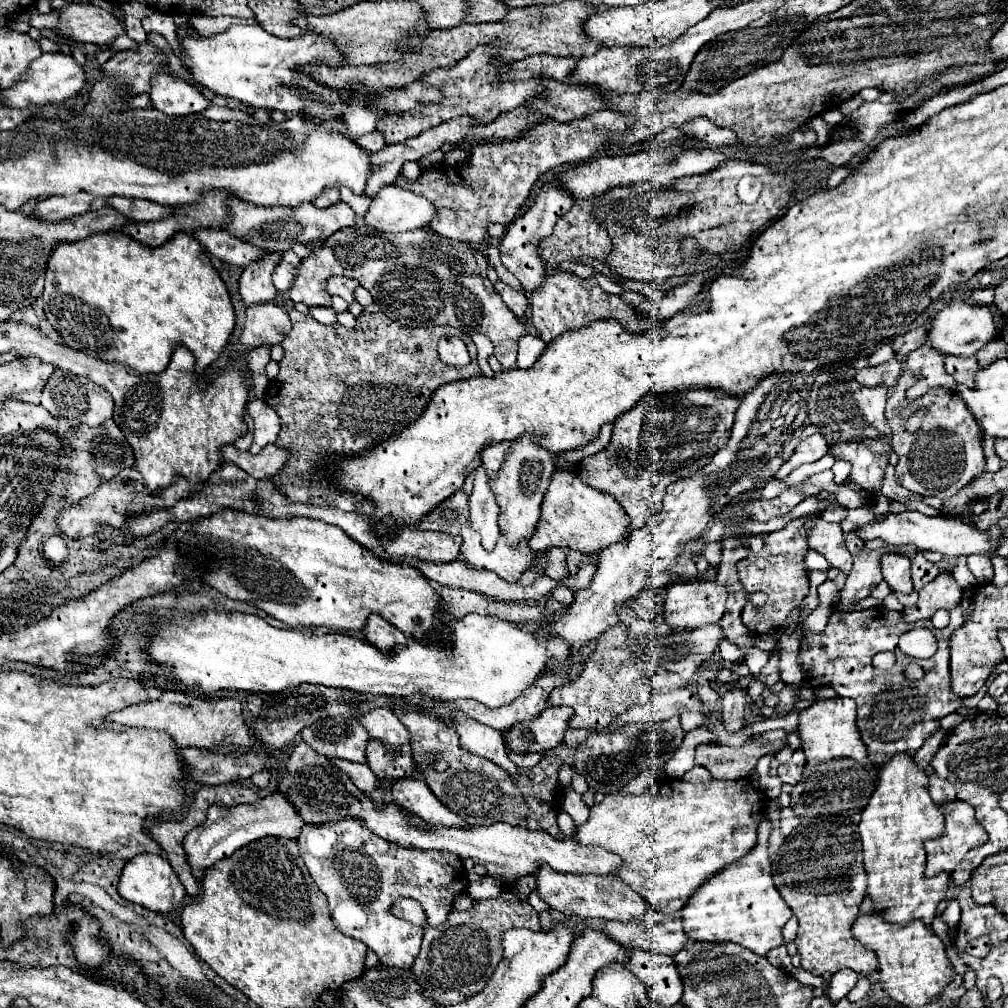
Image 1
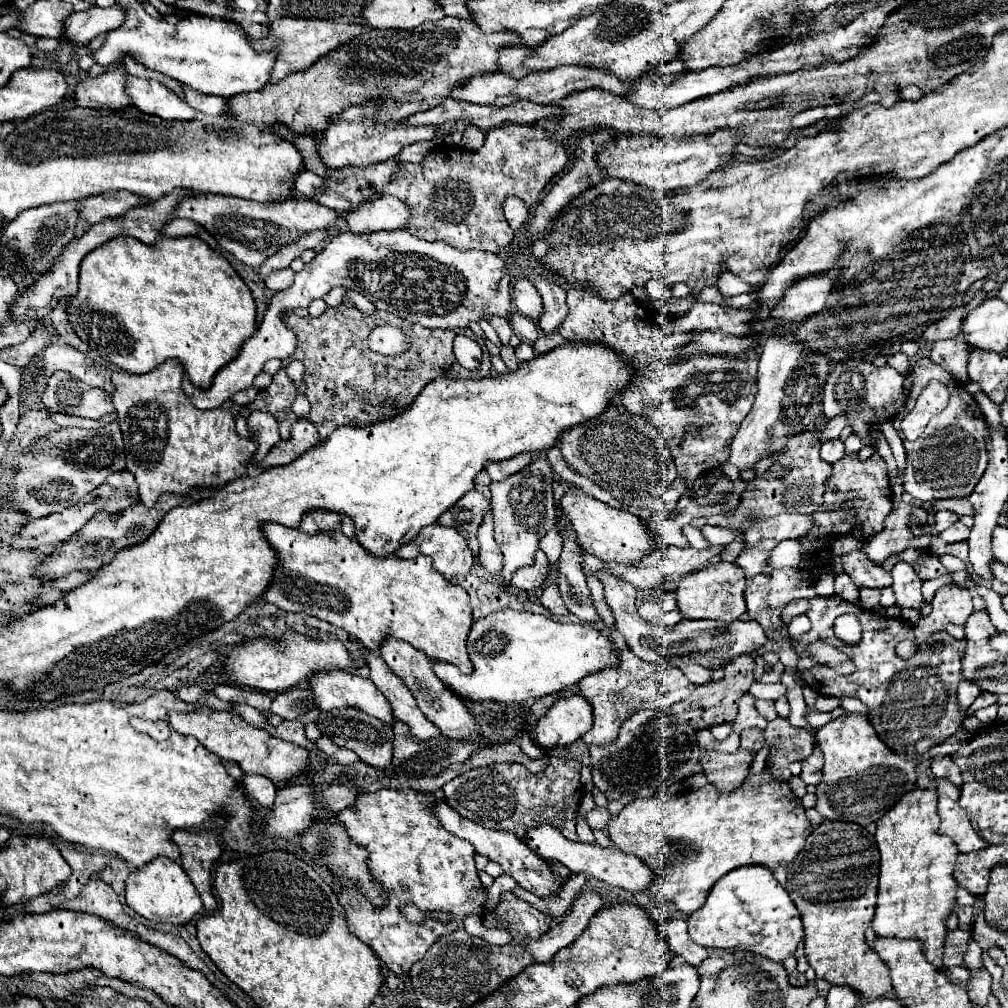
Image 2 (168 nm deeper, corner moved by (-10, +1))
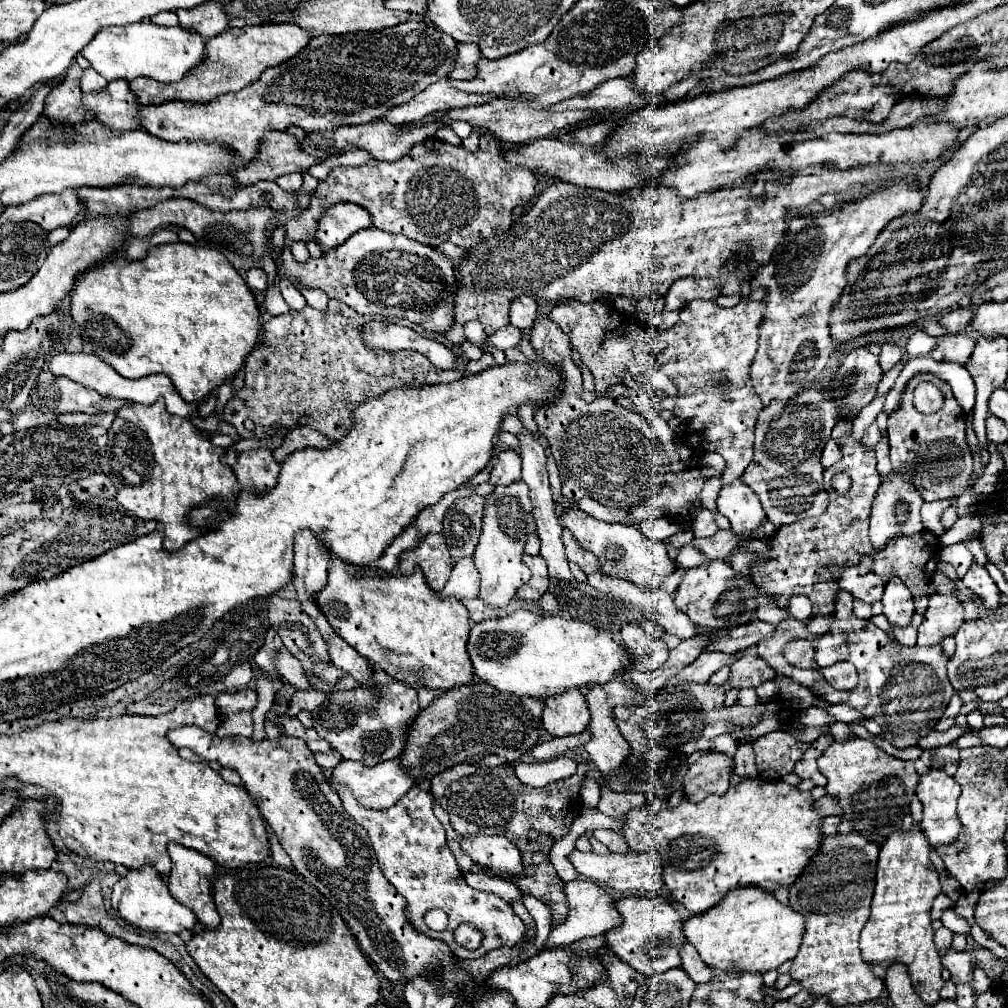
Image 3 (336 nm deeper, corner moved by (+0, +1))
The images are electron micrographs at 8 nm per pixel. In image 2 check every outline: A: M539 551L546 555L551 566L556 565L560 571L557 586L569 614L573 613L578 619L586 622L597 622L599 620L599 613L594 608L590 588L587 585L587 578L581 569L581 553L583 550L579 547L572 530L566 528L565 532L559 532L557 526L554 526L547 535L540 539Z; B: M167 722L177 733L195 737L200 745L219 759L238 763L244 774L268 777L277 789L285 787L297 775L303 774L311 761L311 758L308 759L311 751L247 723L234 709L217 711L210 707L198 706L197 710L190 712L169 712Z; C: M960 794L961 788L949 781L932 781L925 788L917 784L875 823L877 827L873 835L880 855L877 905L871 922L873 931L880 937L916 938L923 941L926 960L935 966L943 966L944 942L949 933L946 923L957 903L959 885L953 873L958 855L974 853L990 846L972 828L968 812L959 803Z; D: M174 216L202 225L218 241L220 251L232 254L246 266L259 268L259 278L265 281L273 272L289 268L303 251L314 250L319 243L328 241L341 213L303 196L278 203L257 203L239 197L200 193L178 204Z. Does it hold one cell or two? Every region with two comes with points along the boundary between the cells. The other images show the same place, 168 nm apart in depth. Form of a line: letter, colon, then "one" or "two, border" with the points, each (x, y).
A: two, border (561, 532), (562, 547), (556, 565)
B: one
C: two, border (935, 782), (936, 811), (940, 820), (937, 832), (946, 835), (959, 852)
D: two, border (328, 233), (319, 229), (302, 234), (268, 256), (259, 268)

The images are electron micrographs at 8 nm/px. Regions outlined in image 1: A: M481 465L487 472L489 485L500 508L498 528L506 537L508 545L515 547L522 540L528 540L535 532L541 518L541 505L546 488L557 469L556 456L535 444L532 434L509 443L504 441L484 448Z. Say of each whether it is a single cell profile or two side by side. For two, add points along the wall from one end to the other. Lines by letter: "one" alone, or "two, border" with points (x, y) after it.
A: two, border (511, 443), (508, 447), (508, 455), (497, 472), (497, 476), (491, 479)

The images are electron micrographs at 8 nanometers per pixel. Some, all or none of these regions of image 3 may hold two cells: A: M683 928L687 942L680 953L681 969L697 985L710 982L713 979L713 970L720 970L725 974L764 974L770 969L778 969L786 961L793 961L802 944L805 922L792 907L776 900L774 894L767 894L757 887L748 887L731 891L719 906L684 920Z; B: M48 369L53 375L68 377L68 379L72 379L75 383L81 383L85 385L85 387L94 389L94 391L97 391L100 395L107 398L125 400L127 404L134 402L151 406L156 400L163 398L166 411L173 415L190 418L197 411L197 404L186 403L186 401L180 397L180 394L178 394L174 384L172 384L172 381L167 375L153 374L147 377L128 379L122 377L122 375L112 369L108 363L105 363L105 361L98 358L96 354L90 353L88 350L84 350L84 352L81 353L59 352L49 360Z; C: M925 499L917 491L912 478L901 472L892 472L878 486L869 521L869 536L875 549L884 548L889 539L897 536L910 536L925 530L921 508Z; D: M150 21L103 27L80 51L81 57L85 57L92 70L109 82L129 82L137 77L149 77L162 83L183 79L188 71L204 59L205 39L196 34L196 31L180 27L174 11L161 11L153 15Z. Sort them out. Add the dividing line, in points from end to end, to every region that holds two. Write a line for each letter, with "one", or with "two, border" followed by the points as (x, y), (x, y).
A: two, border (687, 942), (692, 945), (701, 960), (712, 970)
B: one
C: one
D: two, border (150, 22), (160, 26), (178, 26)

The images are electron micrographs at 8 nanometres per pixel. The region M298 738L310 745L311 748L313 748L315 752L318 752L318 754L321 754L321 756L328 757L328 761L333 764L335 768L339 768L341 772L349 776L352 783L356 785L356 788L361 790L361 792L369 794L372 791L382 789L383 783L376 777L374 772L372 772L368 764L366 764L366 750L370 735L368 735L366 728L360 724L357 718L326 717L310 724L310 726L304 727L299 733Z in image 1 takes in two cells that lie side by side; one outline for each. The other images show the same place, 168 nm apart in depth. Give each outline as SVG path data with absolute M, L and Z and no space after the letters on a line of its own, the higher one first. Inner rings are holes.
M326 717L304 727L298 738L321 756L349 762L367 762L366 750L370 735L355 717Z
M328 757L328 761L333 764L335 768L339 768L341 772L349 776L352 783L356 785L356 788L361 790L361 792L369 794L383 787L381 780L376 777L366 763L349 762L348 760L335 757Z

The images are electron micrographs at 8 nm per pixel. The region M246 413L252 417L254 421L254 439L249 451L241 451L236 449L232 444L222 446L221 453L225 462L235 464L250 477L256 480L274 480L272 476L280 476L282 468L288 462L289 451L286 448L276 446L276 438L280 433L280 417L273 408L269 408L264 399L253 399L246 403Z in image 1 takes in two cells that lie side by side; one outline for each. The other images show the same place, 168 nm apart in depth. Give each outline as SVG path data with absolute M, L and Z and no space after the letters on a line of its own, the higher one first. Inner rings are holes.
M253 399L246 403L246 413L254 421L254 439L249 452L258 454L267 444L275 443L280 433L280 417L273 408L269 408L264 399Z
M270 443L258 454L236 449L232 444L222 446L222 458L225 462L235 464L256 480L274 480L280 476L282 468L288 462L289 451Z

